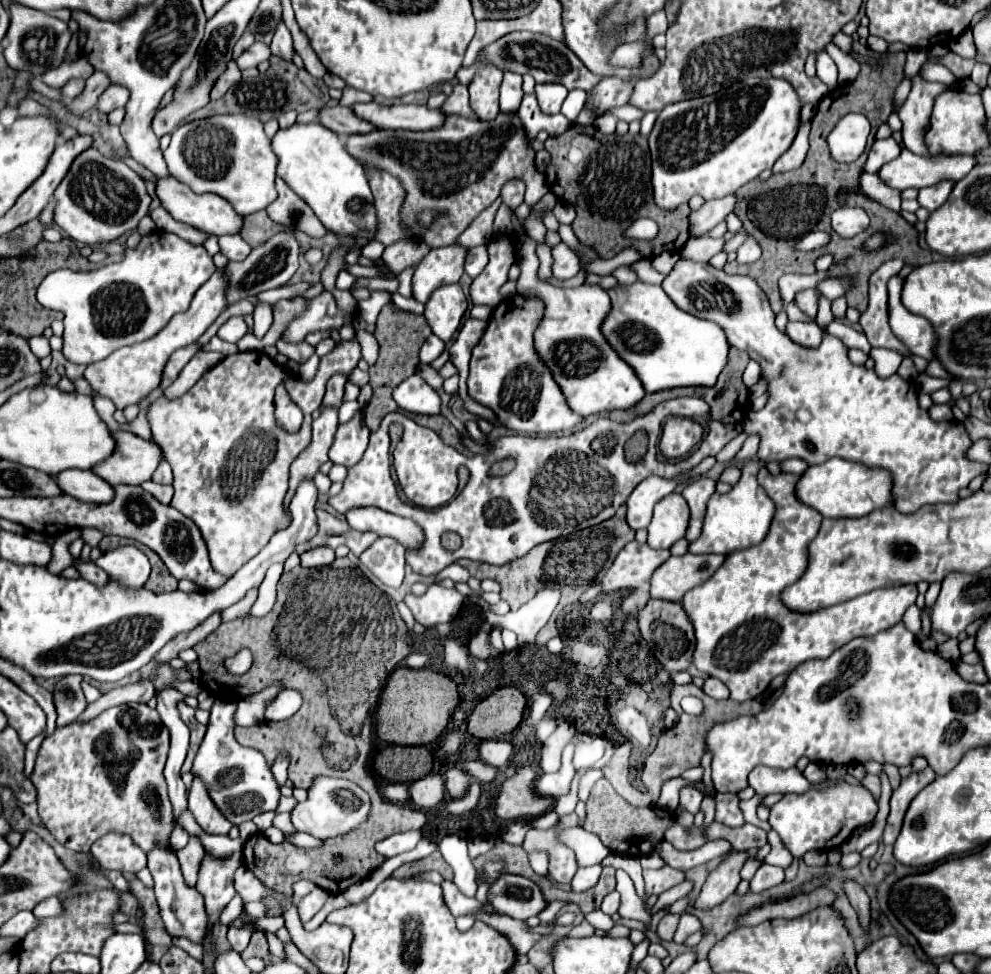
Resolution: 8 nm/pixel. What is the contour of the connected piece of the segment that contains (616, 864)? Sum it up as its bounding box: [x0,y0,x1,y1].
[602,853,647,906]

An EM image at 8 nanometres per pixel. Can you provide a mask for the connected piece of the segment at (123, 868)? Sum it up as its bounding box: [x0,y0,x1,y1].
[90,834,147,874]

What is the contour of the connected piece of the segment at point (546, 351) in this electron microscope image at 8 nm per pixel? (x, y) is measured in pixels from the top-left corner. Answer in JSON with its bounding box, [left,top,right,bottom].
[517,237,645,414]

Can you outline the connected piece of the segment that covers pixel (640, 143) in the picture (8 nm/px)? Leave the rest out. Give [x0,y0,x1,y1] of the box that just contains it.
[545,125,691,258]

